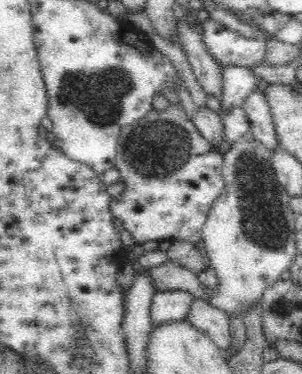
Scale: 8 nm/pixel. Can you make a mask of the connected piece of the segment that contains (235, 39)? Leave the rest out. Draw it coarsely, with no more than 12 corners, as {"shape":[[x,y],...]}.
{"shape":[[203,19],[201,42],[219,66],[263,62],[265,42],[215,19]]}

